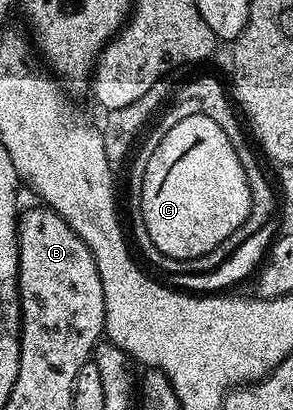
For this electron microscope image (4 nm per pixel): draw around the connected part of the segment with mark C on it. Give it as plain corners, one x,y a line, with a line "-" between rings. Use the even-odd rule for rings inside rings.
193,113
175,122
148,155
144,180
140,183
140,215
144,218
144,231
149,241
161,251
164,259
197,259
222,245
222,241
246,221
252,204
250,189
242,161
238,161
238,153
234,153
234,145
230,145
226,133
222,133
210,117

